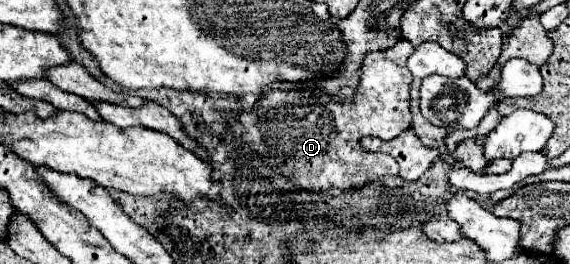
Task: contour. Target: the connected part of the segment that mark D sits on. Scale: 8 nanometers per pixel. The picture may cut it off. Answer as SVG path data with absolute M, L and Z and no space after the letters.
M399 40L395 46L383 52L365 54L363 78L361 78L361 84L357 86L357 96L353 100L335 102L335 100L329 100L325 92L319 92L317 88L309 88L309 86L299 90L289 90L289 92L271 90L265 94L265 98L259 100L259 108L255 108L251 114L243 112L239 116L239 124L233 128L235 136L241 136L243 142L251 142L251 148L259 156L269 156L271 164L277 166L277 172L287 178L293 178L295 186L301 190L339 194L341 190L347 190L351 186L363 186L379 176L397 174L399 166L395 158L391 158L389 154L371 154L359 146L359 140L363 136L377 136L383 140L391 140L409 128L411 72L407 70L405 60L409 58L411 50L413 50L411 42Z

